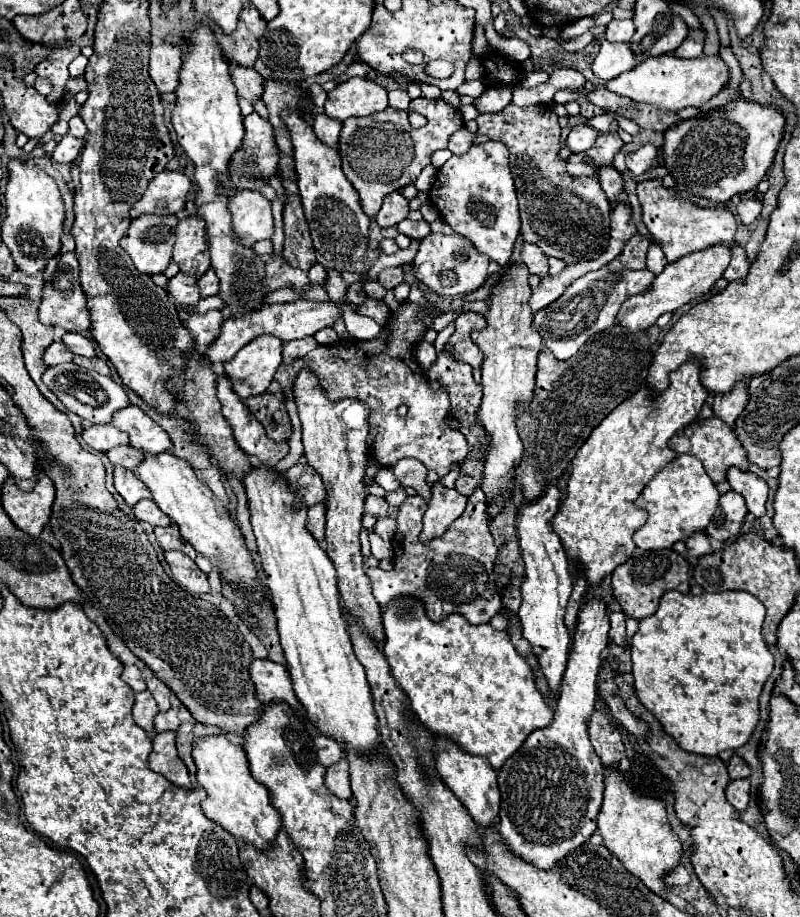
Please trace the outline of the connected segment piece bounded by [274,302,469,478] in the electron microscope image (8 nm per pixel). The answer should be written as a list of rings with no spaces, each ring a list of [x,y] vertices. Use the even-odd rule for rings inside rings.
[[[403,302],[401,310],[391,316],[391,326],[383,328],[381,336],[375,340],[339,340],[333,346],[319,346],[309,352],[305,358],[299,358],[293,366],[277,369],[274,380],[283,388],[285,400],[292,392],[297,370],[303,364],[309,364],[317,370],[321,386],[327,390],[331,400],[339,400],[345,396],[355,396],[369,404],[369,454],[379,458],[381,466],[393,466],[401,458],[417,458],[427,470],[435,470],[439,478],[447,474],[451,464],[463,462],[469,444],[465,436],[447,424],[447,414],[451,410],[449,396],[443,388],[433,390],[423,374],[423,368],[413,356],[415,342],[421,338],[425,324],[421,322],[421,306],[413,302]],[[407,404],[407,416],[399,416],[397,408]]]

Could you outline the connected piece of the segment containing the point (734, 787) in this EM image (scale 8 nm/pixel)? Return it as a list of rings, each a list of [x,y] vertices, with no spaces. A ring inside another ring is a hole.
[[[743,778],[743,780],[729,782],[729,786],[727,786],[727,800],[737,812],[745,810],[747,802],[749,802],[749,780]]]

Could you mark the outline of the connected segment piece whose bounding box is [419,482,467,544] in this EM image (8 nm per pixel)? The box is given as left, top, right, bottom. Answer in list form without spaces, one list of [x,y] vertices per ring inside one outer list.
[[[441,482],[431,486],[431,494],[433,496],[423,518],[423,532],[419,534],[419,540],[425,544],[439,538],[447,526],[463,514],[467,502],[463,494],[459,494],[455,488],[445,488]]]

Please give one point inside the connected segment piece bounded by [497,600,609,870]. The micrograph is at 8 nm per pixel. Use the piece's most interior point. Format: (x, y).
(551, 791)

